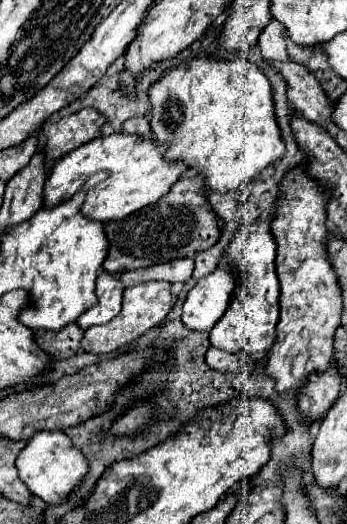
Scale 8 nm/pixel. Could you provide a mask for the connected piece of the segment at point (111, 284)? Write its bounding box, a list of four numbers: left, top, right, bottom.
[76,272,124,330]

